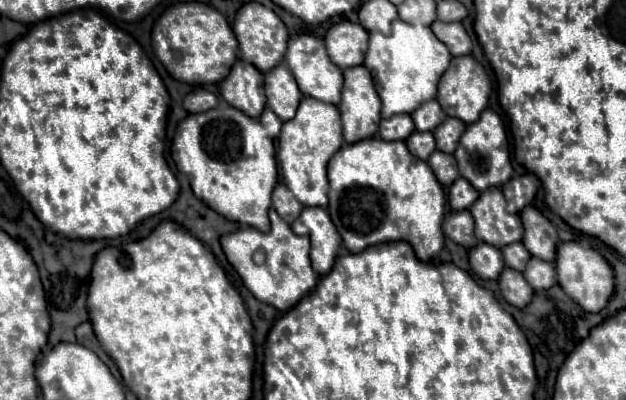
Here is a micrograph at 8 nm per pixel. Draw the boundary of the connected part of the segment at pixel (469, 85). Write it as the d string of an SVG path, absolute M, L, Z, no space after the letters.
M463 55L463 57L453 57L451 59L449 71L445 71L445 75L439 83L437 101L449 117L457 117L463 123L471 125L479 119L481 111L487 107L489 93L491 93L491 81L489 81L485 69L471 55Z

